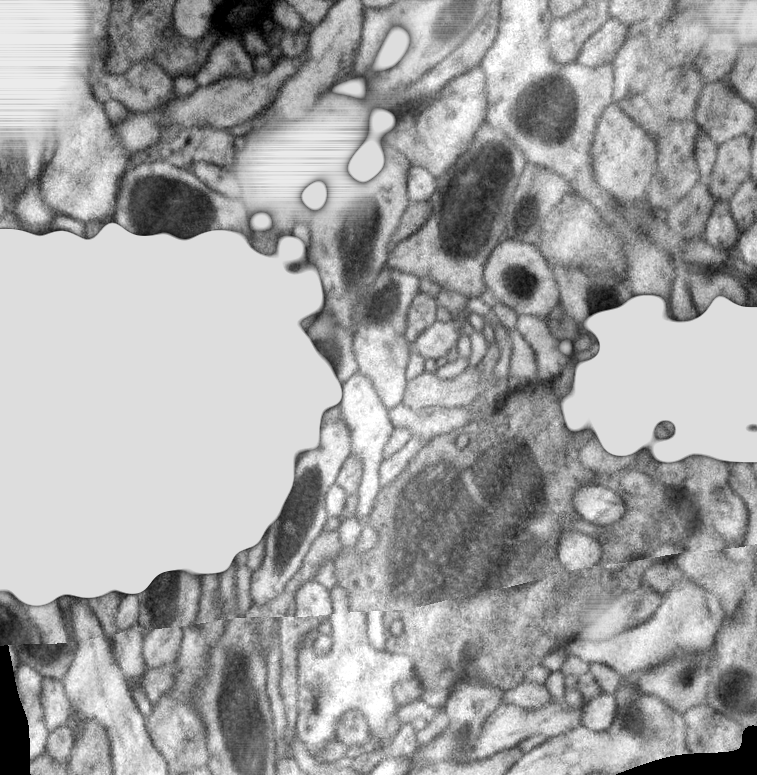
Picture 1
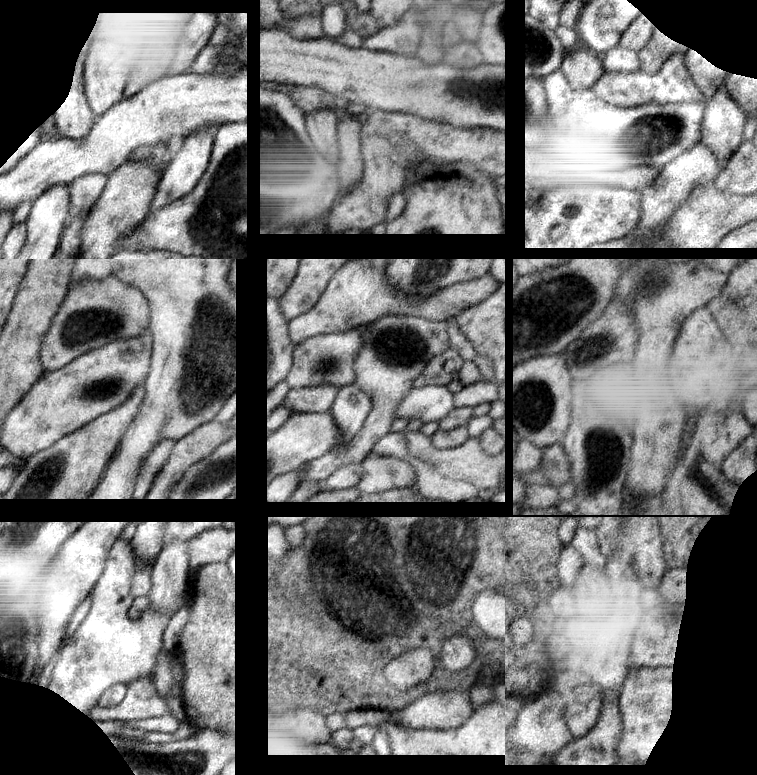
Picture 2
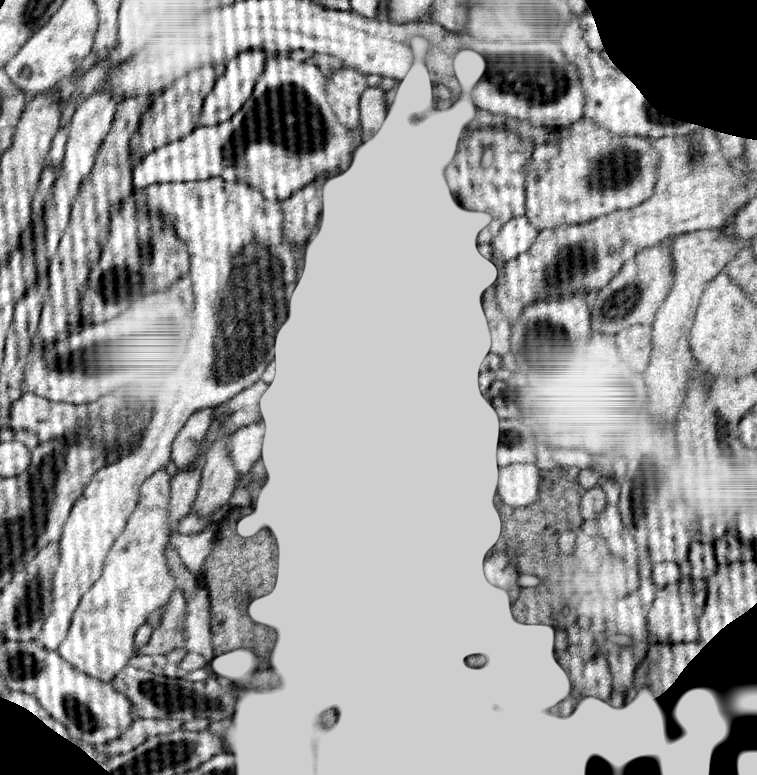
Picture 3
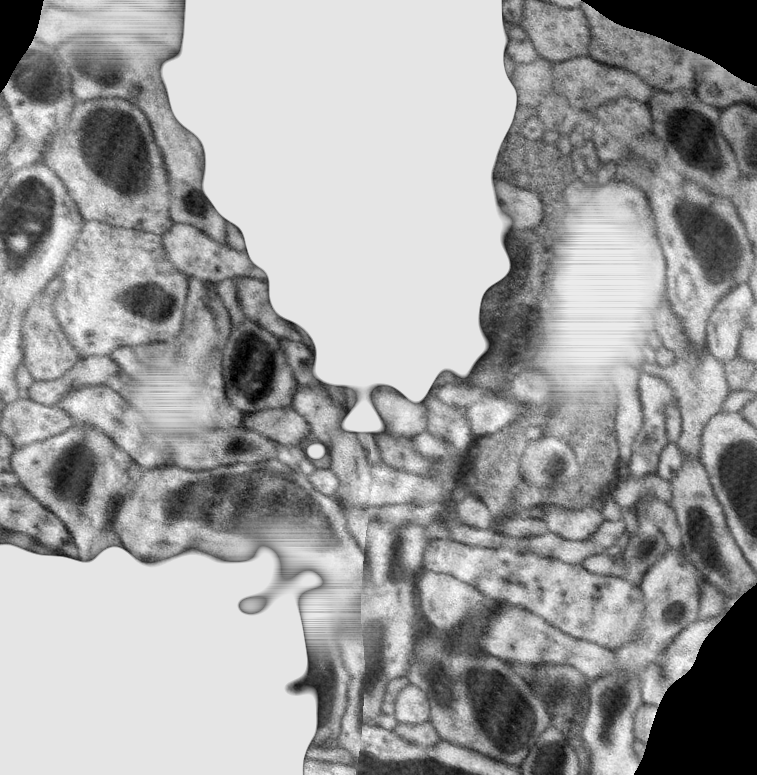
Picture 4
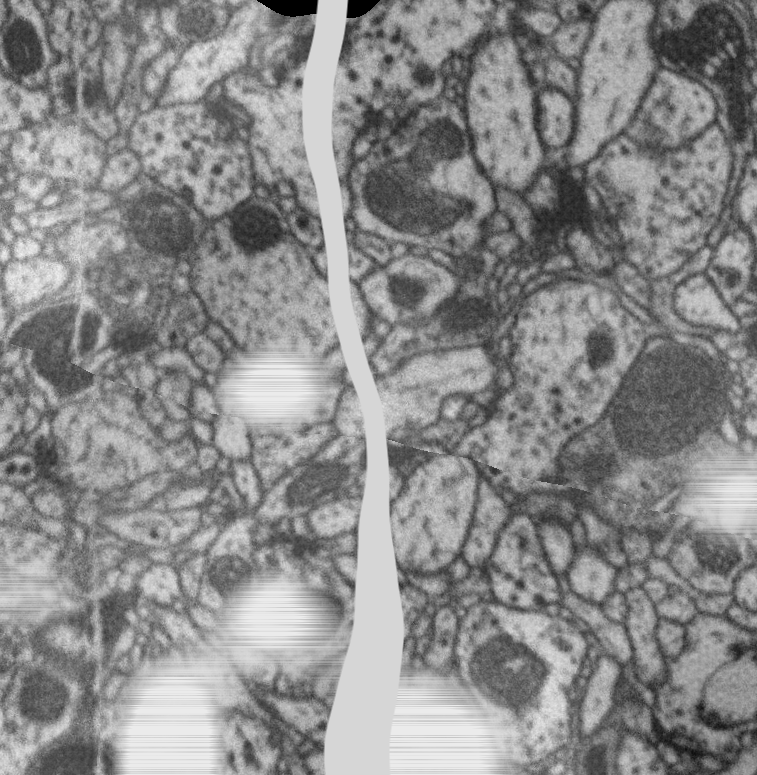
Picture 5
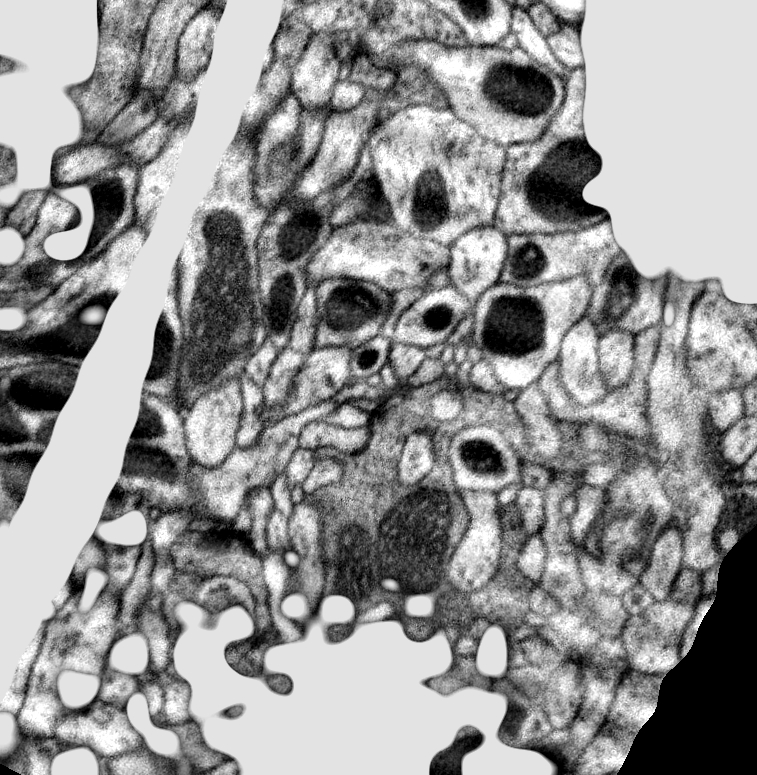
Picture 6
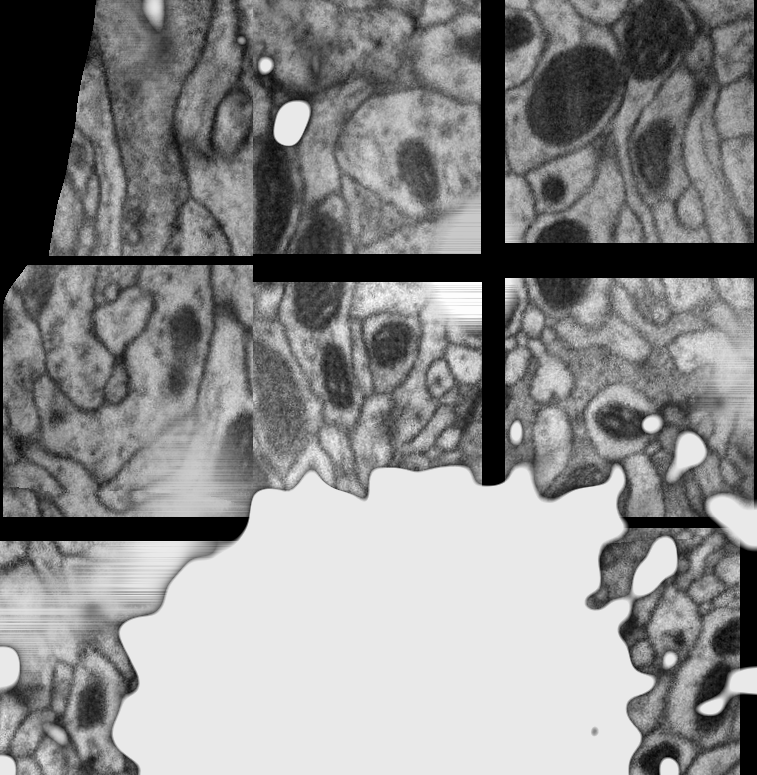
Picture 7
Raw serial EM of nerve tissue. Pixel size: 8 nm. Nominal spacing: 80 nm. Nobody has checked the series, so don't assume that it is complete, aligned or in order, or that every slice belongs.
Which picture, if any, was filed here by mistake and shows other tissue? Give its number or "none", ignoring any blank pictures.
5

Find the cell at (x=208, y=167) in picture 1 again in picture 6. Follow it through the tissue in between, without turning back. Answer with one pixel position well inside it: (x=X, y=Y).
(x=315, y=76)

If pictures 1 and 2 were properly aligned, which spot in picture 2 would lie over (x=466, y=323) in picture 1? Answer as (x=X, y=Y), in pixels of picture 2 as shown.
(x=475, y=406)

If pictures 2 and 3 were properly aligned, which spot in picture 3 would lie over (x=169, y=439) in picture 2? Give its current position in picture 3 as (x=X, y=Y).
(x=205, y=399)

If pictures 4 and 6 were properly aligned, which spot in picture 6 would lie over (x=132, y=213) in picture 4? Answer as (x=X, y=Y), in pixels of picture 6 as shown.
(x=515, y=197)

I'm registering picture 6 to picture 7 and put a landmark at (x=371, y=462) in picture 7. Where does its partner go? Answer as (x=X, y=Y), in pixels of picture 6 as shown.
(x=283, y=405)

